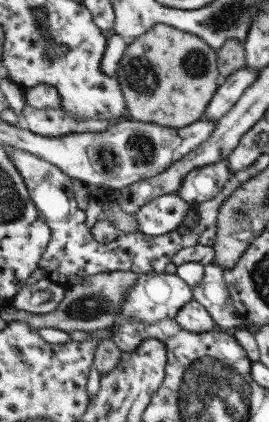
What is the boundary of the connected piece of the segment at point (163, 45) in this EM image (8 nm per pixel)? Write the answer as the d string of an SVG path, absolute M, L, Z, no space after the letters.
M164 23L130 41L116 76L125 92L130 119L168 128L182 128L202 118L220 81L213 48L201 38Z

